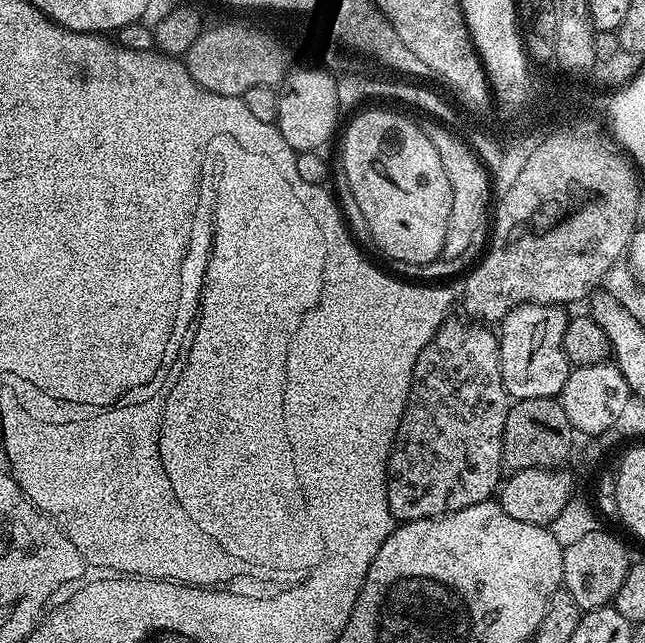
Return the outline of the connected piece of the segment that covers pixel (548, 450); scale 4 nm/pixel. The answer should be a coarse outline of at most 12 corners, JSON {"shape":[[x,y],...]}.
{"shape":[[556,398],[517,400],[503,467],[559,469],[574,429]]}

